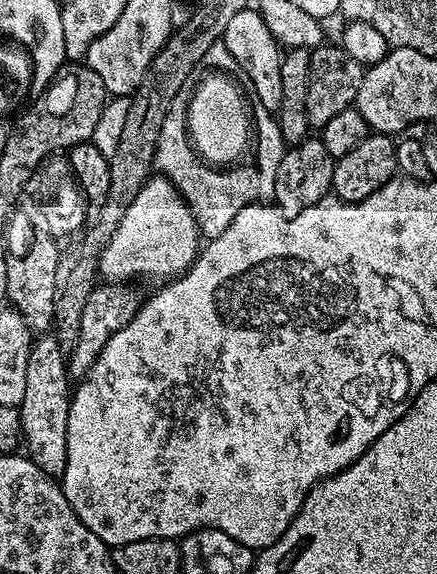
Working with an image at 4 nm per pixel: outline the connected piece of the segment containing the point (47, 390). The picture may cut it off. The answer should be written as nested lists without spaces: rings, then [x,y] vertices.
[[[40,335],[30,347],[30,359],[26,362],[26,391],[20,404],[20,432],[26,455],[47,477],[63,478],[66,471],[66,427],[68,426],[68,402],[70,378],[66,351],[55,335]]]

